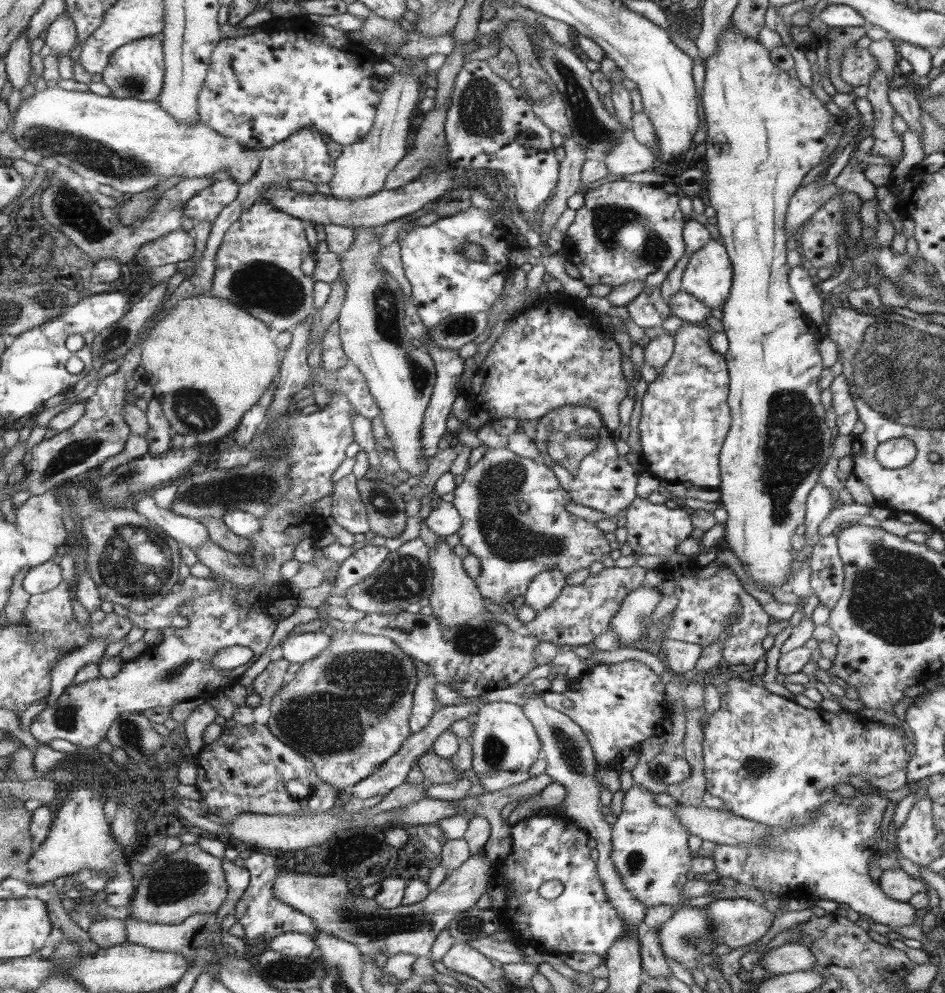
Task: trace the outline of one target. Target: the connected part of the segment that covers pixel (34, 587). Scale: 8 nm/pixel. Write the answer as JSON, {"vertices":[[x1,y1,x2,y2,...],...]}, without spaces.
{"vertices":[[57,560,32,567,25,575,22,587,29,595,46,593,63,582,62,568]]}

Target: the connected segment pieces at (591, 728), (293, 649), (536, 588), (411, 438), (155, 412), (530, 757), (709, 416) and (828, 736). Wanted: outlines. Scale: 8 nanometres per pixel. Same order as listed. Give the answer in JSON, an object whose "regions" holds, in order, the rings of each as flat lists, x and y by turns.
{"regions":[[[624,660,617,664,600,664,589,669,586,674,571,682,571,687,558,694,558,692,542,692,540,694,542,701,547,706,554,708,556,711,566,714,574,723,582,727,586,733,596,764,604,763,616,764,610,760,616,760,624,748,638,748,638,744,650,736,664,730,663,723,670,718,670,708,668,702,664,700,664,684,660,682,660,675,654,673,649,665,638,660]],[[312,632,289,634,279,646,282,648,282,658,285,658,289,663,297,662,302,666,324,652,324,649,328,649,330,644,332,644,330,636,322,632]],[[559,568,540,572,528,585,524,594,525,604,536,612,550,606,564,590,566,577]],[[352,229,355,233,354,244,340,257,340,279,346,281,346,300,342,304,337,322,342,334,343,350,347,358,354,363,367,379,371,394,382,410,382,420,387,431,387,442,394,442,389,446,394,451,396,460,400,465,400,470,412,476,422,476,429,470,429,462,423,456,423,426,424,414,430,405,431,395,434,393,436,382,435,363,431,355,422,352,414,343,414,338,406,332,404,328,404,294,402,294,400,284,396,278,390,276,390,272,382,266,376,266,380,263,379,229]],[[152,398,147,406,147,412,145,412,149,425,145,435,148,443,147,455,161,456,168,453,172,448,171,425,162,412,162,404,158,400]],[[504,701,480,703,474,716,473,731,468,741,473,748,472,770,477,774,492,772,526,772,540,754,540,740,532,721,516,704]],[[684,322,683,325,675,331,675,334,675,347,672,357,668,359,668,363,664,365,664,368,657,371,658,376,656,379,653,382,648,383,648,389,642,398,641,419,640,426,638,427,640,429,640,439,642,441,641,461,644,466,644,471,647,471,651,476,656,476,660,480,676,482,681,485,683,485,684,482,690,482,690,484,702,489,716,491,722,484,722,468,719,467,719,454,722,452,725,437,731,426,731,410,727,403,729,395,729,370,727,367,727,359,725,358,725,355,716,351,711,346,711,343,708,342,708,338,710,338,710,329]],[[726,676,723,679,726,680,728,691,721,698,720,708,708,718,708,723,703,727,703,762,706,791,710,792,712,796,721,798,728,811,732,811,732,813,736,813,736,815,740,815,742,818,748,818,748,820,765,824,767,827,780,827,781,830,788,829,790,825,794,827,794,825,812,823,814,817,816,817,814,811,818,811,826,801,832,799,832,795,837,794,836,786,839,783,850,784,852,774,856,774,856,776,860,774,864,780,871,782,870,778,880,778,899,769,906,768,908,761,912,760,910,754,904,750,905,743,902,742,900,734,896,732,898,728,894,728,893,725,870,722,860,717,855,719,845,714,845,712,842,714,832,714,830,712,825,713,820,709,810,710,810,708,800,706,800,704,792,699,775,693,772,694,765,687,752,684,752,681,746,680,742,676]]]}

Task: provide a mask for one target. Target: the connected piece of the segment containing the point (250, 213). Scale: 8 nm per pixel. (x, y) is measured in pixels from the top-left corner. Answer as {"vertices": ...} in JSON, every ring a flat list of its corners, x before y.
{"vertices":[[263,200,252,204,242,211,240,218,232,223,232,227,225,233,222,244,216,252,216,270,214,272,211,292,209,294,222,299,230,299,232,303,252,313,254,317,262,319,268,326,278,332,292,331,296,324,308,319,316,312,314,304,315,280,300,272,300,264,304,256,312,256,310,244,306,240,306,232,302,226,302,219,295,215,286,214,276,206]]}

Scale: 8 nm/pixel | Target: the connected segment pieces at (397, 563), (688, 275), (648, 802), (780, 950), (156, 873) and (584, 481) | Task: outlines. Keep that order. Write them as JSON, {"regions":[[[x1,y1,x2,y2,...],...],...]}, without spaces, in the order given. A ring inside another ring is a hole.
{"regions":[[[420,537,407,541,398,549,389,553,389,558,360,584,346,590,346,599,350,607,366,614,378,611,406,610,410,603,426,603,432,594,432,572,429,568,429,547]],[[720,240,708,241,690,255,684,269,681,289,695,295,710,308,722,306,730,296,732,263]],[[634,784,625,792,622,811,612,825,612,861,626,889,641,900,647,908,660,905,676,907,688,896,682,894,686,883,686,872,690,866,688,830,676,818,652,802,652,792,642,785],[662,810,662,812,660,812]],[[787,943,769,950,756,965,760,962,766,968,768,975,776,976,811,970,817,961,806,946]],[[183,844,168,855,158,847,156,859,147,865,148,871,140,880,130,916,141,922,156,923,159,927,176,926,196,914,215,914,227,897,228,883,222,868,222,859,202,850,197,844]],[[564,405,544,414,537,422,537,436,534,442,540,452,542,463,554,472,560,487,568,492,572,503,601,512,605,517,614,517,630,507,637,498,638,472,624,456,618,454,613,432,604,425,598,411,586,405]]]}

